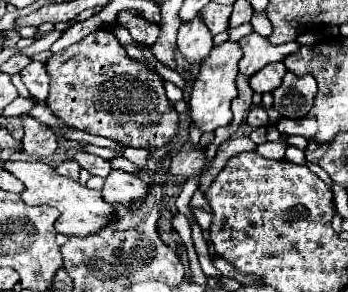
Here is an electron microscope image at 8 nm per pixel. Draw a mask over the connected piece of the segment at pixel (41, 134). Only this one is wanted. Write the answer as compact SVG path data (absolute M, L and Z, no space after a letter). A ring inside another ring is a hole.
M25 115L23 117L25 137L23 137L23 151L37 157L49 157L57 149L57 137L49 125L39 123L37 119Z

